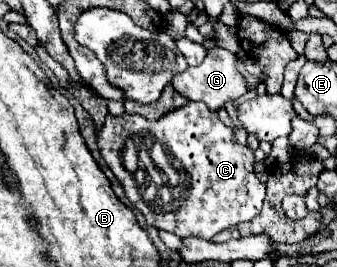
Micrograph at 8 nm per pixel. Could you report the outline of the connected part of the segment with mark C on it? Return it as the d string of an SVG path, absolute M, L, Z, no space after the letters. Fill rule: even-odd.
M188 102L182 108L166 112L164 116L160 116L160 120L144 120L144 116L126 112L122 116L106 116L104 128L98 132L98 148L106 166L124 186L128 200L142 210L142 214L146 216L146 224L158 230L168 230L176 236L196 236L202 240L210 240L224 228L230 228L244 220L252 220L262 208L266 188L254 176L252 150L248 146L240 146L234 140L232 128L224 126L218 114L208 110L202 102ZM154 142L160 142L164 146L166 158L174 162L174 194L168 184L168 176L150 160L150 148L154 146Z

